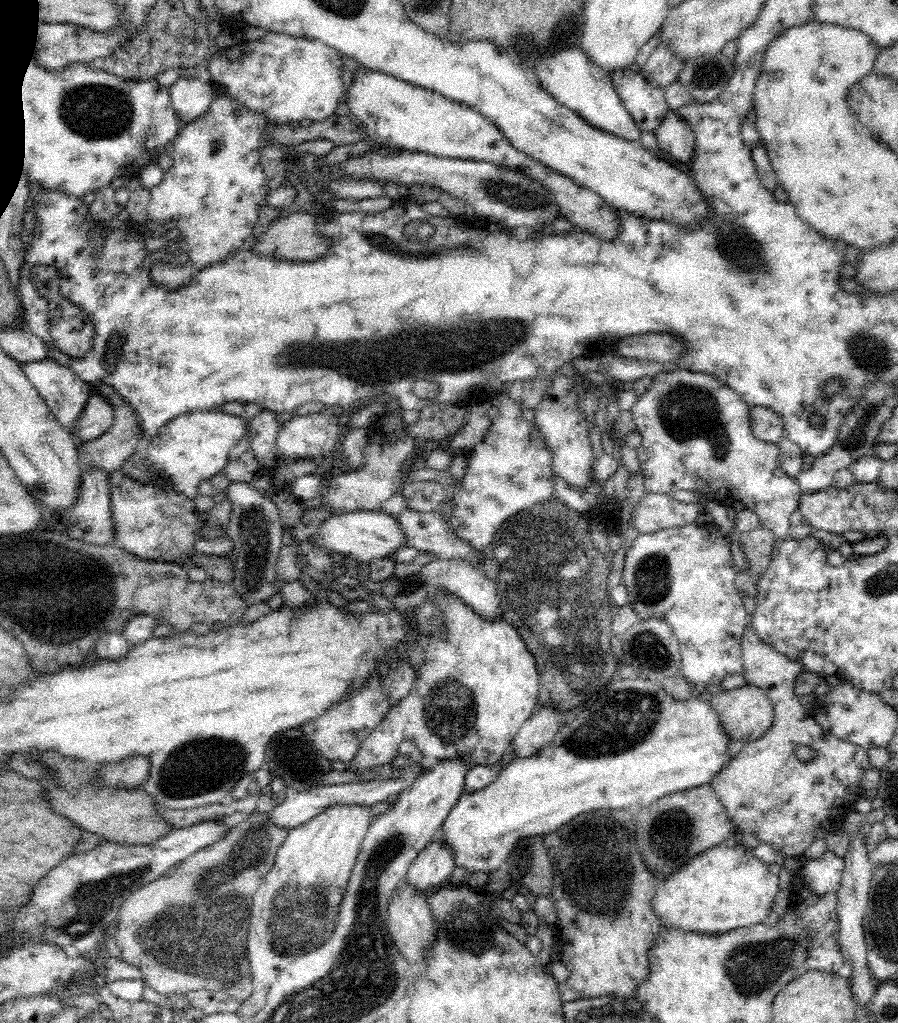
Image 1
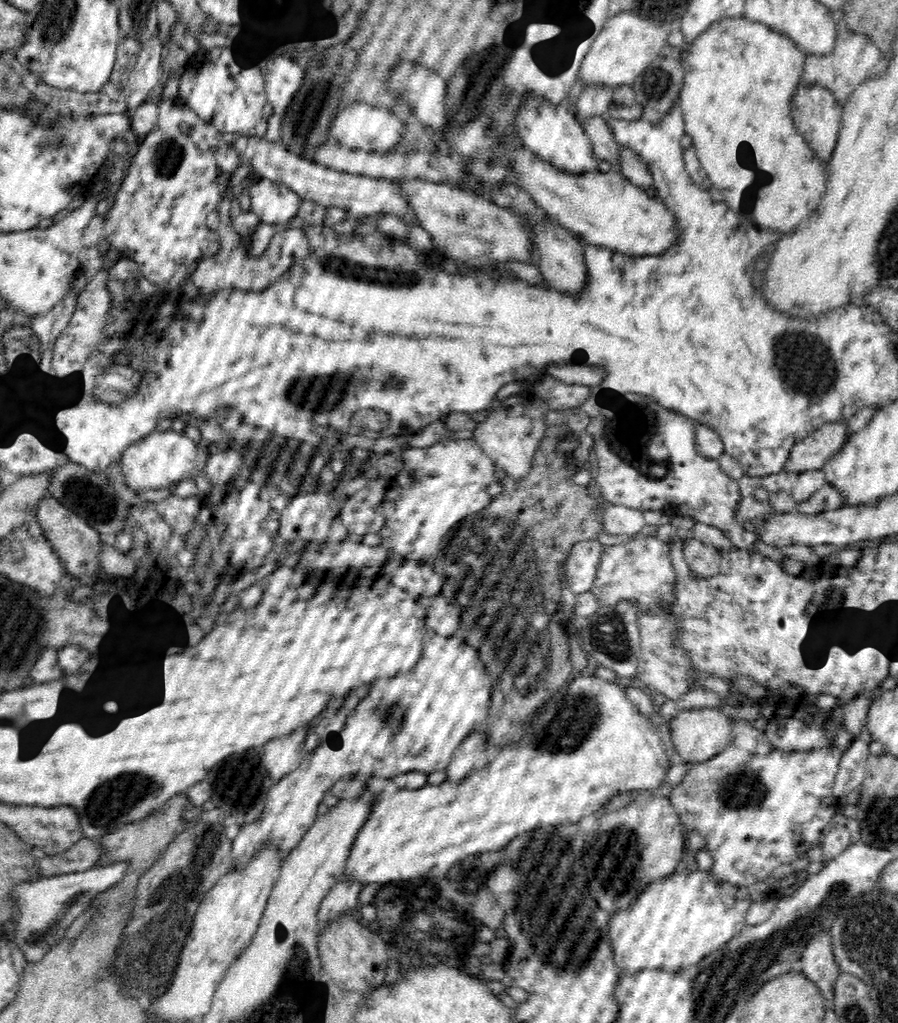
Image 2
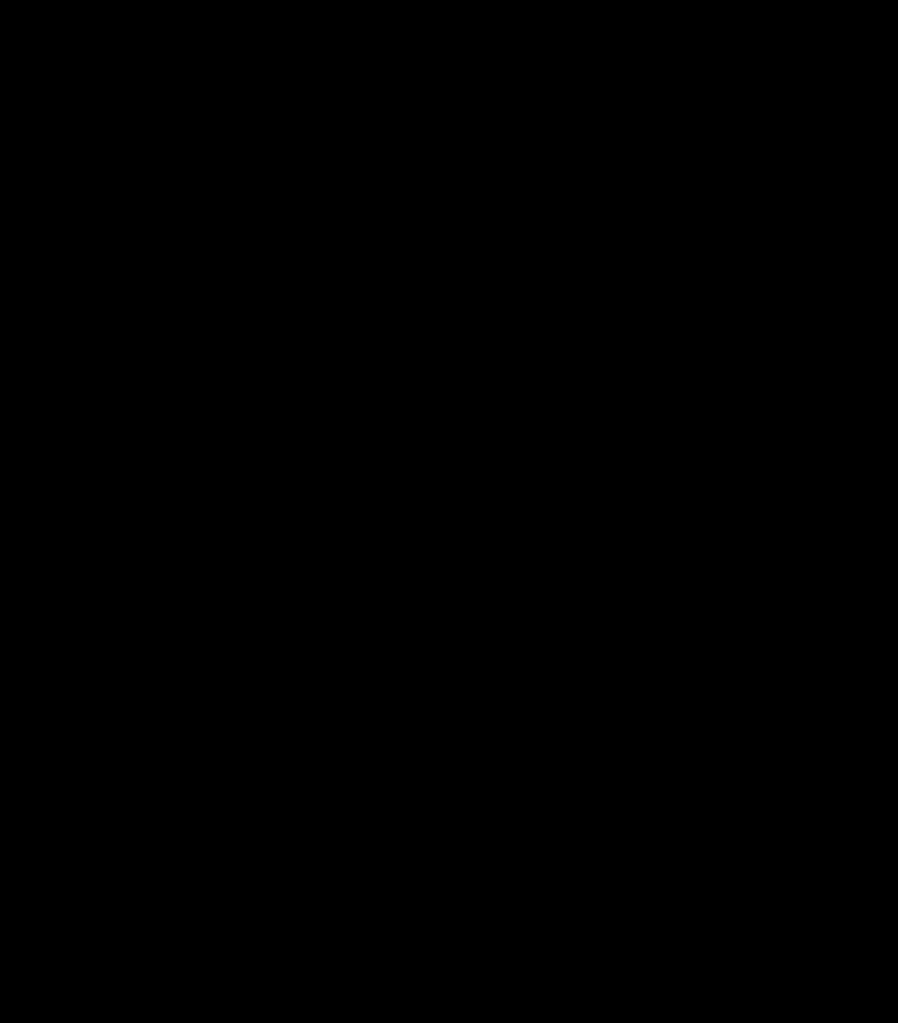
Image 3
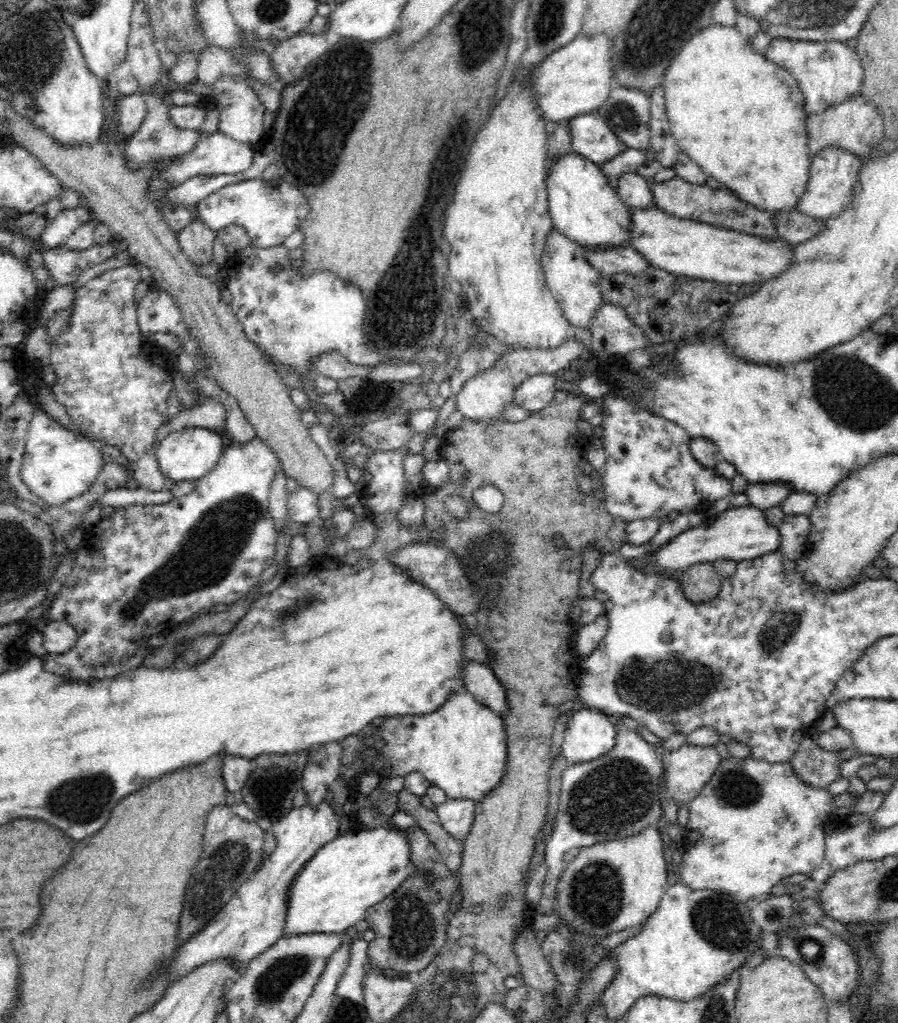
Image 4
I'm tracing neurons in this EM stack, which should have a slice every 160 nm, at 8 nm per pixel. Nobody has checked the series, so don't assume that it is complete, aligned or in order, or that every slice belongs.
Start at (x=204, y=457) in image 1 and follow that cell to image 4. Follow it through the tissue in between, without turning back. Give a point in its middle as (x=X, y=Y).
(x=186, y=455)

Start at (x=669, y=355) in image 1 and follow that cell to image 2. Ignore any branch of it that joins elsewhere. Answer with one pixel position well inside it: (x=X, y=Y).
(x=571, y=374)

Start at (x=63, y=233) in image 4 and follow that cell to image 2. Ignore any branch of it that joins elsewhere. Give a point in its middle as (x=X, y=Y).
(x=32, y=270)

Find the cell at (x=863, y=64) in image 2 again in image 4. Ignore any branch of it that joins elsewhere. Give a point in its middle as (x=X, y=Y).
(x=854, y=126)

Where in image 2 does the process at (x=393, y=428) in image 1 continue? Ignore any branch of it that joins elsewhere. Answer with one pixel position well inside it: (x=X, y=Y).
(x=312, y=517)

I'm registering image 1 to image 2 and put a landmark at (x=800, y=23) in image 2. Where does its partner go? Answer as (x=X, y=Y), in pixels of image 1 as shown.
(x=872, y=33)

